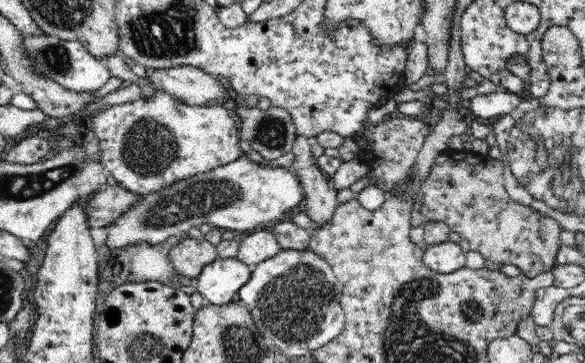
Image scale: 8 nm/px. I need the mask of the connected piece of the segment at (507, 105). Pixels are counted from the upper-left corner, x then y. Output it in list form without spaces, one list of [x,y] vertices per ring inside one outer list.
[[[499,90],[488,94],[477,94],[470,99],[468,109],[465,109],[467,116],[472,118],[483,117],[491,119],[496,115],[511,113],[523,99],[514,93]]]

